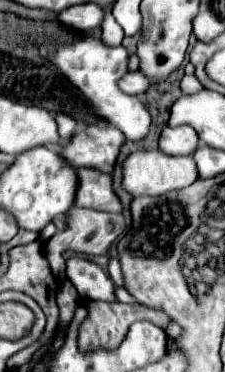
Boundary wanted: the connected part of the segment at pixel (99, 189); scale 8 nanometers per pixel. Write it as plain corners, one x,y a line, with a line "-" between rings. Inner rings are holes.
78,168
78,190
74,206
102,212
120,212
122,204
112,190
112,178
94,168

